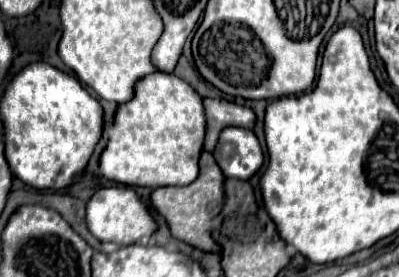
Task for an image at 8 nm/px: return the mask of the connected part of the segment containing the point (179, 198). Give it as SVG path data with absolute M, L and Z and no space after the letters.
M202 152L202 156L200 156L200 176L196 178L196 182L192 182L188 186L156 188L150 196L150 200L154 202L154 208L168 220L172 236L176 236L176 238L200 248L200 250L220 252L222 248L210 236L208 206L210 206L210 202L224 198L224 180L226 180L226 176L220 170L220 166L216 164L214 156L210 152Z

